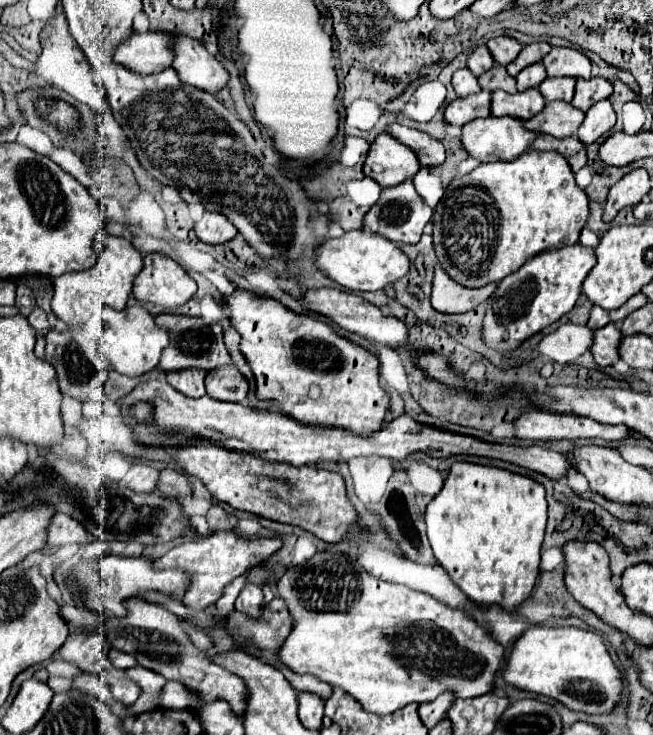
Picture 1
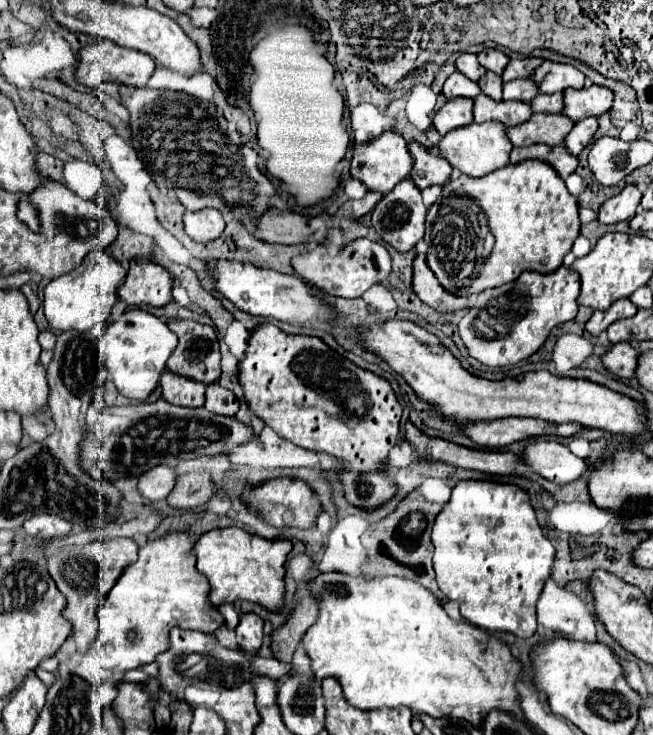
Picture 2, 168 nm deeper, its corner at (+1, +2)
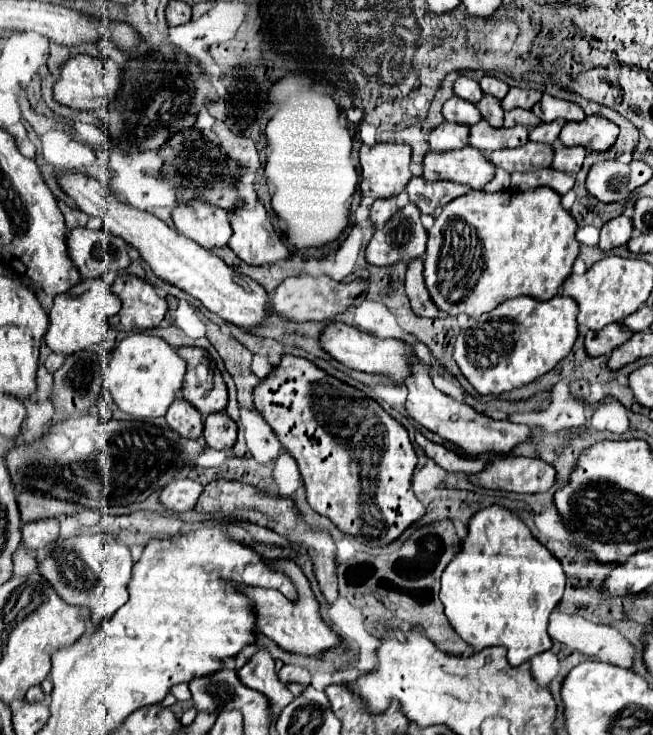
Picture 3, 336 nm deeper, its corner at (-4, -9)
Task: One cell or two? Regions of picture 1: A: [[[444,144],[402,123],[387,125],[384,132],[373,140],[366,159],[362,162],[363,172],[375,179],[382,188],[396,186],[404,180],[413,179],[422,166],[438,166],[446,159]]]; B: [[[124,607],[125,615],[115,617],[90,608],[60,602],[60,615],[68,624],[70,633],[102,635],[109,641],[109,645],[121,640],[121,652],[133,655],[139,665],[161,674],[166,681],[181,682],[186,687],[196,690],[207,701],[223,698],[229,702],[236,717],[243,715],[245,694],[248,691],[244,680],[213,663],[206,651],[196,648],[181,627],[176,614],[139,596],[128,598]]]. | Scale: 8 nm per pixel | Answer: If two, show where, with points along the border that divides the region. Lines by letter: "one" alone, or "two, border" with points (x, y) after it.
A: two, border (385, 131), (406, 145), (422, 165)
B: one

